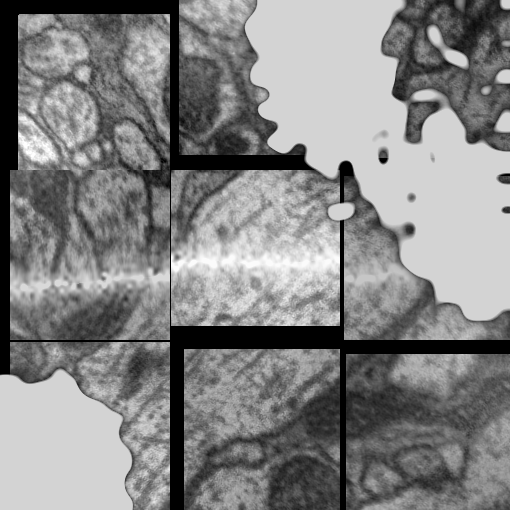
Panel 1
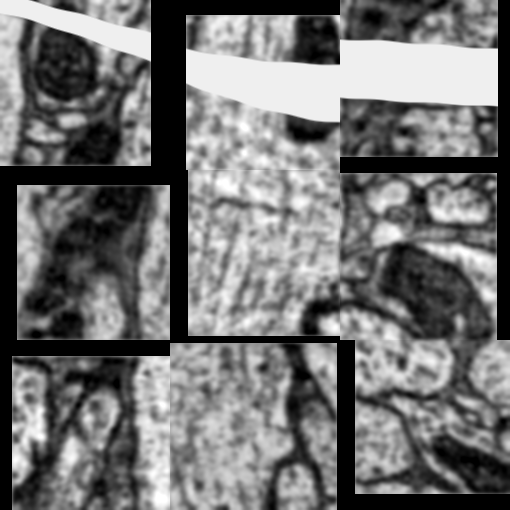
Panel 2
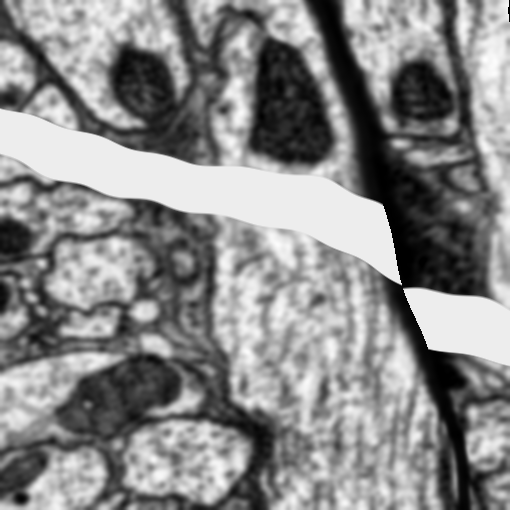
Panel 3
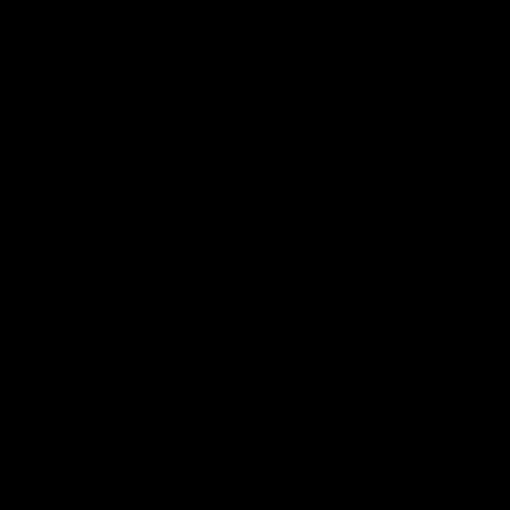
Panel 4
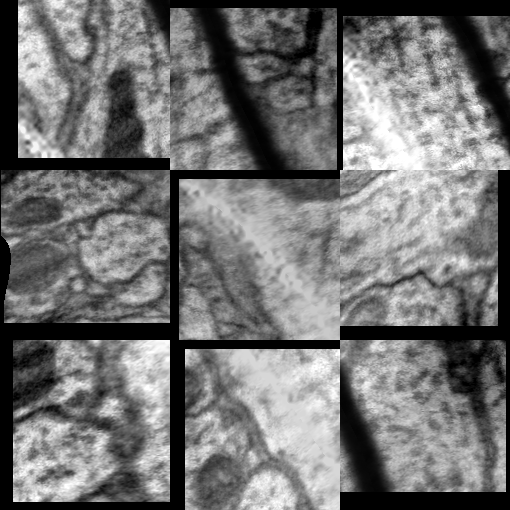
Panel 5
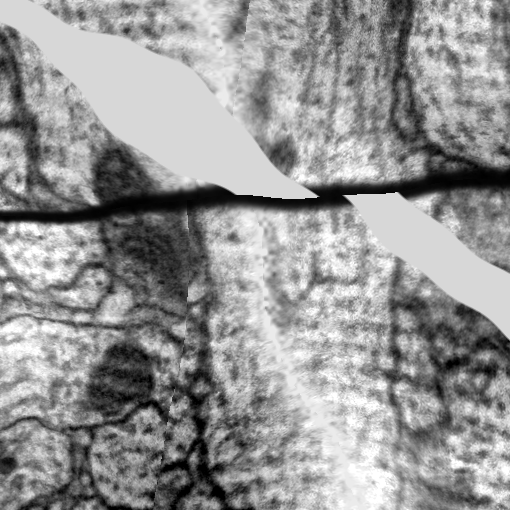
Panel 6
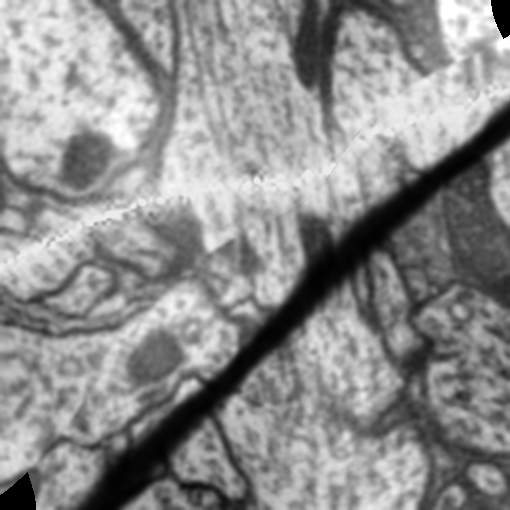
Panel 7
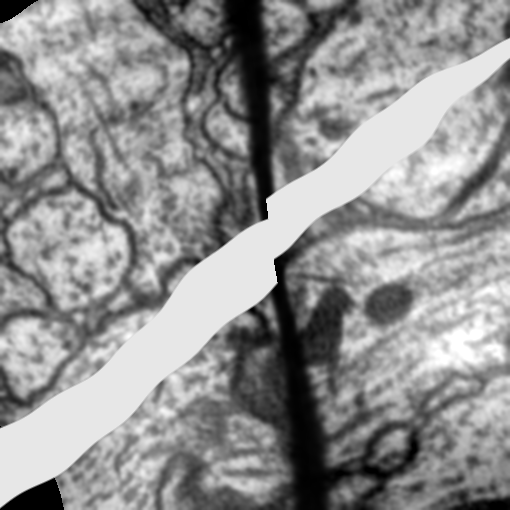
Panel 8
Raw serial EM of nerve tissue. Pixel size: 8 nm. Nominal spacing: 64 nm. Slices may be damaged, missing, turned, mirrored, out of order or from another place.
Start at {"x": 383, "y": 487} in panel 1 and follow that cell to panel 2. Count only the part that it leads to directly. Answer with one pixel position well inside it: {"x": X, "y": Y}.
{"x": 38, "y": 132}

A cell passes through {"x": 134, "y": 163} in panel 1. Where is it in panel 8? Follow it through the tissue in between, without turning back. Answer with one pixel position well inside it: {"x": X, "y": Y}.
{"x": 243, "y": 140}

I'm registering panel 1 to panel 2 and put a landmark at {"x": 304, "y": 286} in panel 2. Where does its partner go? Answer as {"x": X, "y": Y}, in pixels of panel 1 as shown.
{"x": 314, "y": 178}

